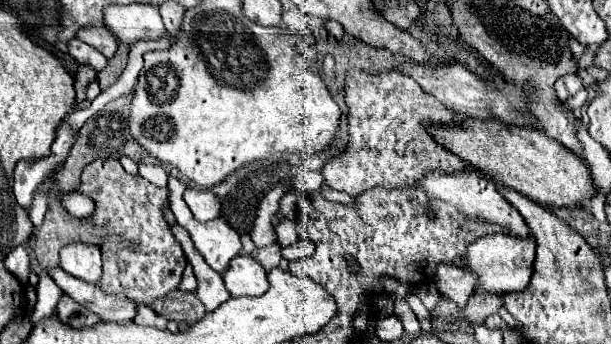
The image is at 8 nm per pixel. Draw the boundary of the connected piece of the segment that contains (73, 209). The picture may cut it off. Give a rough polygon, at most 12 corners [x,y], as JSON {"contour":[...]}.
{"contour":[[82,193],[60,195],[74,217],[88,217],[96,205]]}

